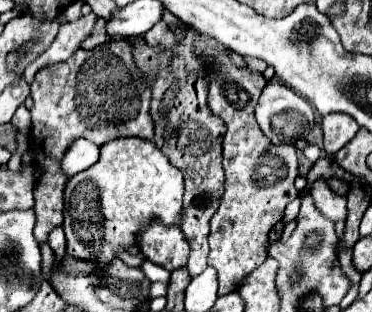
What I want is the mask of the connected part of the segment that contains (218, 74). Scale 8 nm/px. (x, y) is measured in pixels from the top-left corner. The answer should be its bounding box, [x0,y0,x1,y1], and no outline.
[193,36,299,292]

